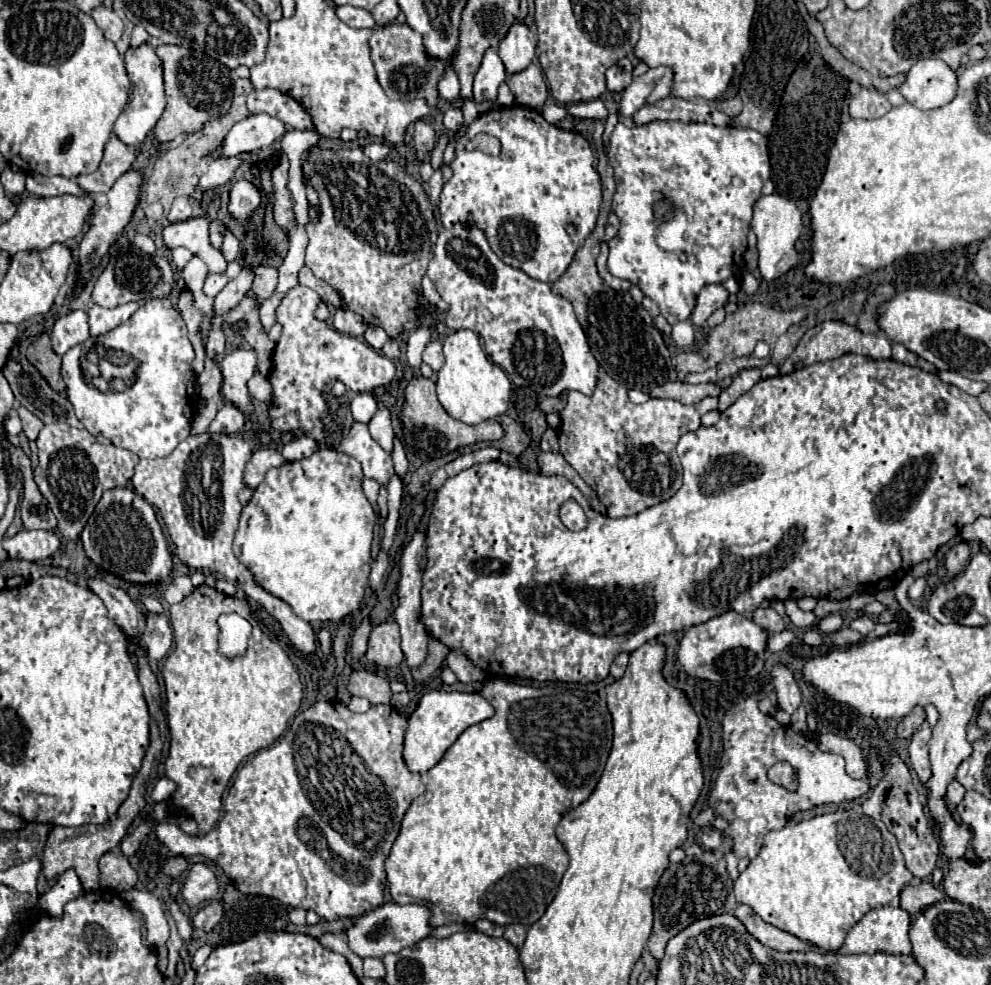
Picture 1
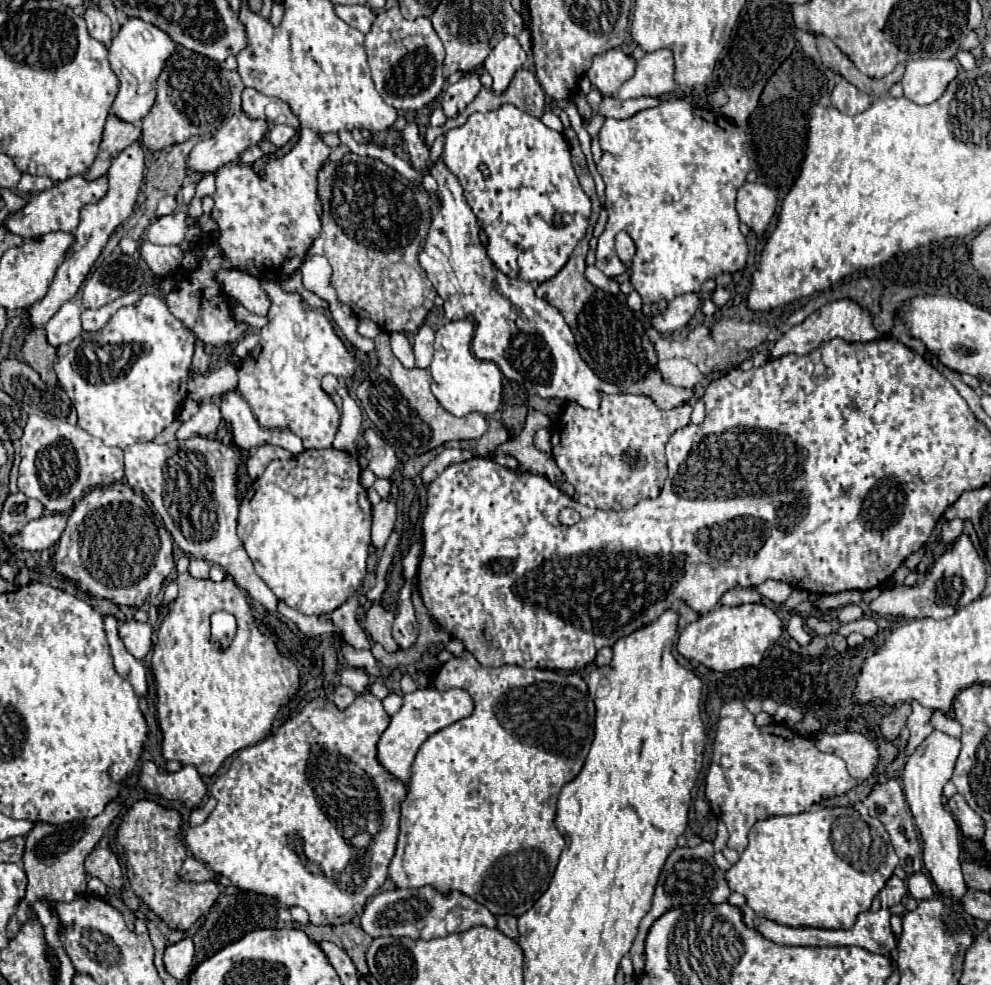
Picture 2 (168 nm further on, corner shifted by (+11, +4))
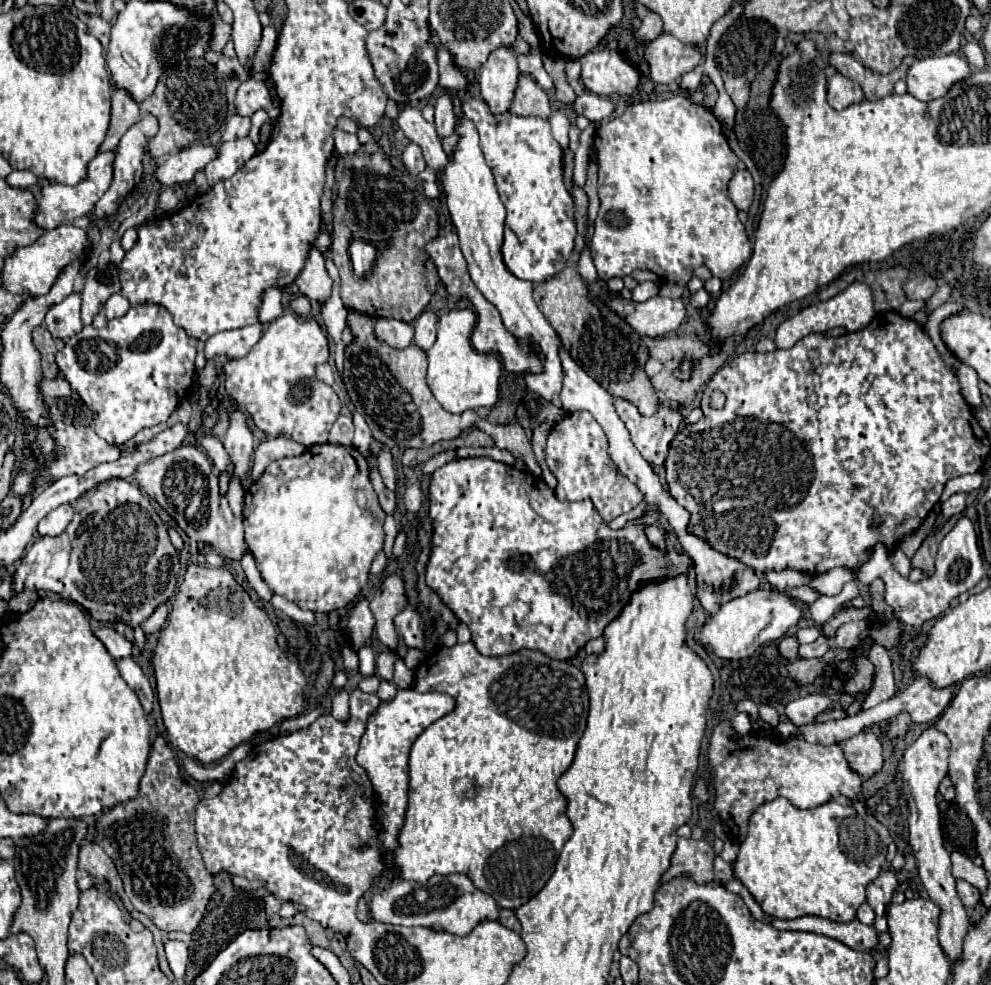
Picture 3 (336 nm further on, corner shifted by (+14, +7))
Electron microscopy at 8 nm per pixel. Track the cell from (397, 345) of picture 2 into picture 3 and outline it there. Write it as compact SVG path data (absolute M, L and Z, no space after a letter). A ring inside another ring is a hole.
M380 318L376 324L376 336L392 348L406 348L414 338L414 326L402 320Z

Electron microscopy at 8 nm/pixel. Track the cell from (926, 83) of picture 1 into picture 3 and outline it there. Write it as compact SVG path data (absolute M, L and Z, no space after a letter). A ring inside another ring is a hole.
M958 54L932 56L916 60L906 76L908 92L918 100L934 100L948 94L948 90L970 76L970 66L966 58Z

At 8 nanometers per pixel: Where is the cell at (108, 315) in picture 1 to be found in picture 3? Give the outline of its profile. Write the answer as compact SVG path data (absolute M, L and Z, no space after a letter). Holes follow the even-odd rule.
M114 294L110 296L110 300L106 302L106 306L102 308L102 312L94 318L94 328L104 328L108 324L108 320L124 316L130 310L130 302L122 296L122 294Z

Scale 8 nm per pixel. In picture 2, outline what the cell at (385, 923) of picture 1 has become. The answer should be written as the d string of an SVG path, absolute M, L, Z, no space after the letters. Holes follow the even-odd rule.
M421 887L421 889L391 889L375 895L375 899L369 899L365 905L365 911L359 915L361 929L377 939L377 937L409 937L409 939L433 939L433 937L445 937L449 935L445 917L453 915L457 917L457 923L453 925L451 933L467 931L477 925L485 925L489 929L495 927L495 917L489 913L487 907L481 907L477 901L453 891L449 895L441 895L439 891L433 891L433 887Z

